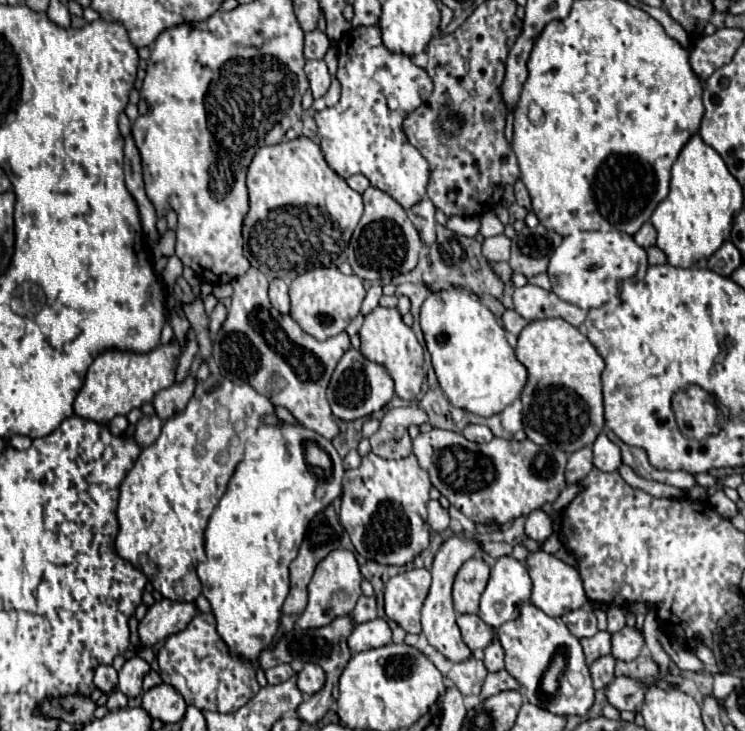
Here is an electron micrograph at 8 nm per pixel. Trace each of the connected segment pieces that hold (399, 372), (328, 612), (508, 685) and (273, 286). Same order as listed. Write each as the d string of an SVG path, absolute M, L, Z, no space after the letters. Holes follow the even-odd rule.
M374 307L360 329L360 339L362 339L362 353L366 359L376 361L388 369L396 383L396 395L402 399L414 399L420 393L420 387L424 383L424 349L418 343L412 327L408 327L402 321L402 315L396 307Z
M334 549L334 551L330 551L318 563L312 581L308 583L308 597L310 597L310 601L308 601L308 607L304 609L304 613L298 617L298 625L302 629L312 629L312 627L330 625L330 621L334 621L336 617L346 617L354 609L358 597L362 595L360 581L362 581L362 575L360 575L358 561L356 561L354 553L348 551L348 549ZM340 593L346 593L348 599L342 601Z
M500 669L498 673L488 673L484 685L482 685L482 693L480 697L482 699L488 699L500 691L508 691L508 689L514 689L514 691L520 691L522 687L518 685L518 681L514 681L514 677L510 677L510 673L506 673L506 669Z
M272 279L270 281L270 301L272 301L272 305L280 311L280 313L284 313L284 315L288 315L288 311L290 311L290 299L288 299L288 285L284 283L284 281L278 281L278 279Z

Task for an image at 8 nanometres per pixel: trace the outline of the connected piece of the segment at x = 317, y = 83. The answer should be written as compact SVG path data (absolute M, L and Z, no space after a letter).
M306 61L304 71L308 75L308 81L310 81L310 89L312 89L314 99L326 95L328 87L330 87L330 73L328 73L326 63L324 61Z

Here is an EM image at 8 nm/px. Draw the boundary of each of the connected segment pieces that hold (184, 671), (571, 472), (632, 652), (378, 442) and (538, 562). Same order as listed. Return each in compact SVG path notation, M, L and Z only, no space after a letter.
M198 613L184 631L170 635L158 653L158 665L162 681L178 689L188 705L202 711L234 713L260 691L252 661L230 655L230 649L218 637L214 613Z
M582 447L582 449L574 451L572 455L568 455L566 483L582 481L590 473L592 467L594 467L594 463L592 463L592 449L590 447Z
M624 627L622 631L612 635L612 657L620 661L632 661L640 655L644 645L644 637L636 627Z
M398 407L384 413L380 421L380 429L370 437L372 453L382 459L402 459L412 453L412 439L408 435L408 427L412 423L426 423L428 415L418 407Z
M536 551L536 553L530 553L528 561L526 561L526 569L530 573L530 579L532 579L532 593L530 593L530 601L542 609L546 615L550 617L562 617L574 609L580 609L588 597L584 593L584 585L582 585L582 579L578 575L578 571L570 565L566 565L564 561L552 557L550 553L546 551Z

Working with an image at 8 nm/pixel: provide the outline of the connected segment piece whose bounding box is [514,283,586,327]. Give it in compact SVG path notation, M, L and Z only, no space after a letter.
M524 285L514 291L514 309L526 319L548 319L548 317L560 317L574 327L580 327L586 319L586 311L580 307L562 301L552 291L540 289L538 285Z

